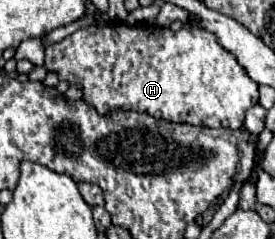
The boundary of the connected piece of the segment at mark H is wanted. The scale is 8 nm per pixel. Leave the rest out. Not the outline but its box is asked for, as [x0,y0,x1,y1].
[44,23,258,129]

